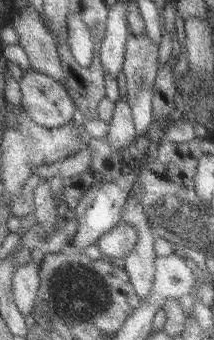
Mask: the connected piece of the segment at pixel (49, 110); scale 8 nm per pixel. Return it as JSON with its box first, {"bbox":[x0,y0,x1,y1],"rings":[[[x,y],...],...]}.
{"bbox":[20,70,77,129],"rings":[[[28,70],[20,81],[20,104],[23,114],[44,129],[56,129],[72,121],[77,110],[69,93],[47,75]]]}

